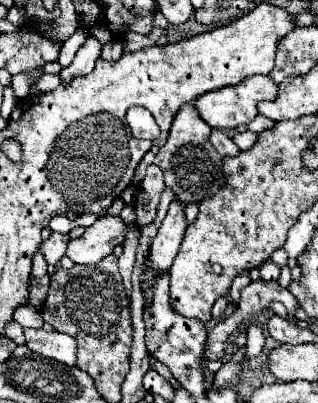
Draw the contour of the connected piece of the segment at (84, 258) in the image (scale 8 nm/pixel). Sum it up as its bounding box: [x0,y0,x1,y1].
[67,214,127,264]

